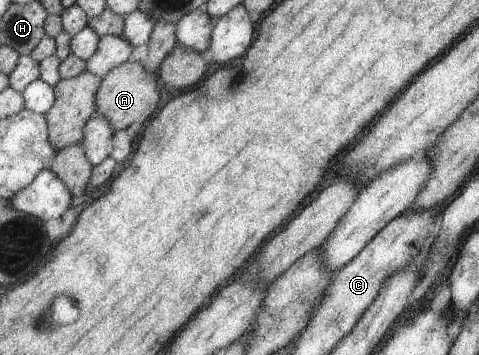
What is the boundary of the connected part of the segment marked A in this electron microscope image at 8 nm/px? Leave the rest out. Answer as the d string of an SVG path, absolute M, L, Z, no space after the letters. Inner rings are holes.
M127 61L113 69L104 79L98 92L96 103L98 115L104 116L112 127L117 130L126 130L133 123L146 125L156 115L159 109L159 97L163 92L163 85L159 79L151 79L151 72L139 62Z

